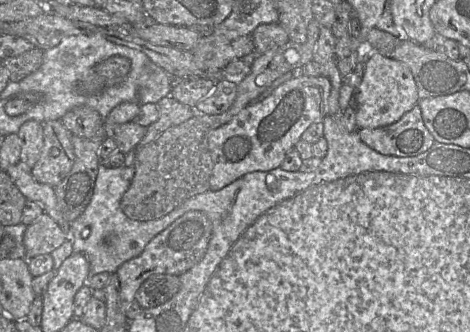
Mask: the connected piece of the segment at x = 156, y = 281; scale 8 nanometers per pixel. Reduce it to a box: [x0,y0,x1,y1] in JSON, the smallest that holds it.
[135,274,180,309]

